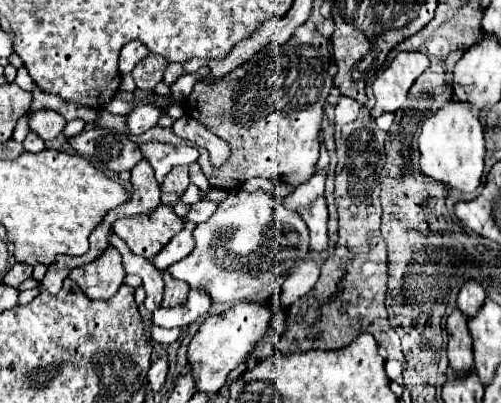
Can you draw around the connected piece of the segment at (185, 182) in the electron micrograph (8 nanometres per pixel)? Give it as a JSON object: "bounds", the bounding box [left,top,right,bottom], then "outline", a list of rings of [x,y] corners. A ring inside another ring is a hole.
{"bounds":[161,166,189,196],"outline":[[[175,166],[163,180],[161,190],[163,192],[173,192],[177,196],[183,196],[189,186],[189,168],[187,166]]]}

